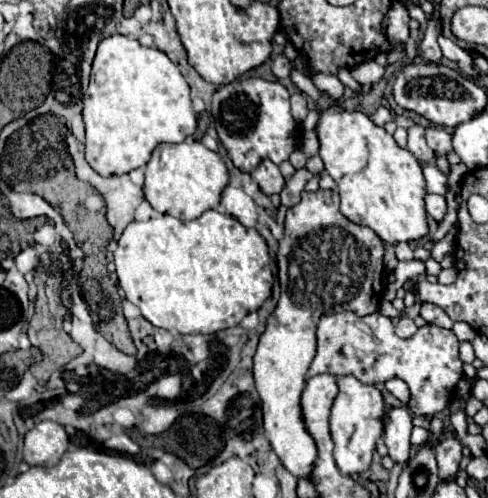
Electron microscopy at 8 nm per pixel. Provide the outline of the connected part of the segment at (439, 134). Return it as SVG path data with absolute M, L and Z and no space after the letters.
M430 126L426 128L426 140L428 140L428 146L436 152L438 170L442 170L444 174L450 174L450 162L446 160L446 156L452 152L452 134L446 128Z

